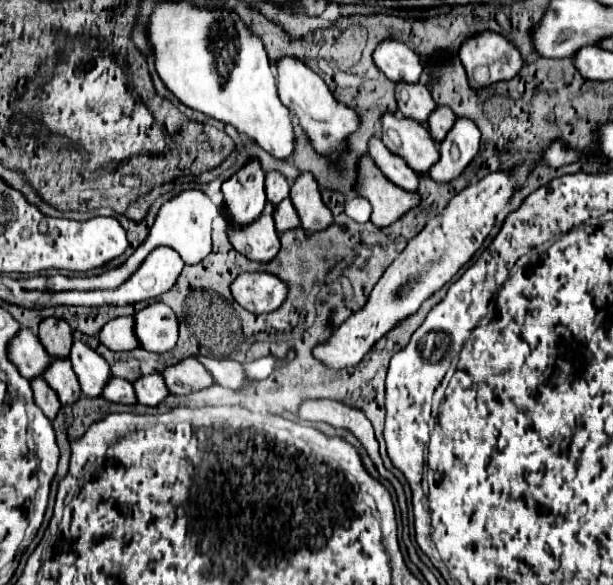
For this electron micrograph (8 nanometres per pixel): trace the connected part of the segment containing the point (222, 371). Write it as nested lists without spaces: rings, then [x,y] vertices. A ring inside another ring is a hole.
[[[196,356],[196,360],[212,374],[214,382],[226,388],[242,388],[242,384],[248,380],[242,364],[232,360],[232,358],[206,358],[206,356]]]

